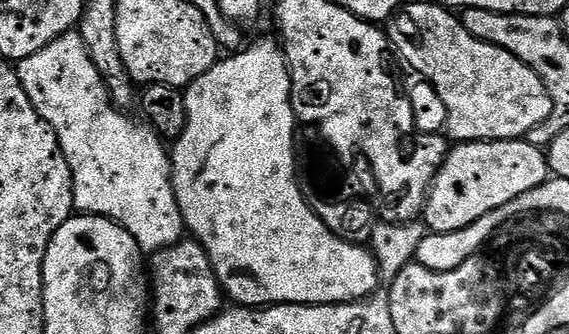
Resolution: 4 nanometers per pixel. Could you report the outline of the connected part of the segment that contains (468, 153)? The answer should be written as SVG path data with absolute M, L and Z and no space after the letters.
M526 138L517 140L476 140L474 142L459 142L448 151L439 168L431 190L427 193L427 207L425 209L425 224L432 232L448 232L461 230L484 214L489 214L509 202L513 198L521 198L521 194L541 186L541 182L549 179L549 169L544 149L530 144Z

